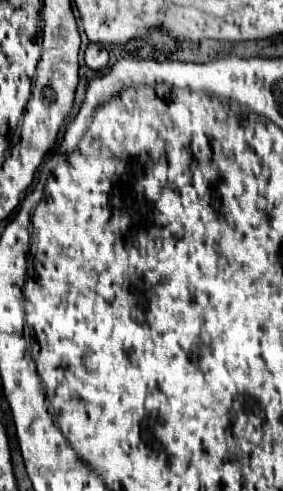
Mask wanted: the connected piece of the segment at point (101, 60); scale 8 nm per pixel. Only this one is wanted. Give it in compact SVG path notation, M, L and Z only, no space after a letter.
M90 43L86 53L84 53L84 61L90 69L104 69L108 63L108 51L102 45Z

